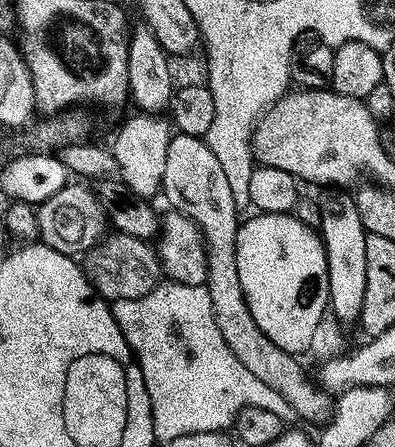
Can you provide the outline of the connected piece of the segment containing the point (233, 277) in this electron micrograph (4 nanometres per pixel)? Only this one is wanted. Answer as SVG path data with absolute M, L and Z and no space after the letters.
M173 134L168 141L166 149L166 173L162 184L163 198L168 198L167 206L173 211L180 211L202 233L204 238L204 248L206 249L206 265L208 266L208 282L206 284L210 293L210 305L214 309L214 321L218 325L218 333L222 333L222 341L230 345L230 353L262 381L262 385L270 385L274 393L284 398L293 406L297 420L305 419L308 423L318 423L324 425L332 418L334 399L319 382L308 380L308 375L304 372L304 367L299 362L297 356L292 355L286 349L278 349L262 329L258 329L258 321L254 321L254 313L250 313L250 305L246 305L246 297L242 293L242 281L238 281L238 257L236 256L236 234L242 222L238 214L238 208L234 201L234 193L230 190L230 184L226 173L222 170L222 164L218 162L218 157L210 153L210 145L206 145L203 139L190 137L189 135Z

